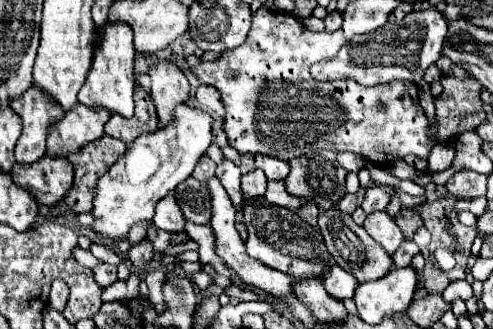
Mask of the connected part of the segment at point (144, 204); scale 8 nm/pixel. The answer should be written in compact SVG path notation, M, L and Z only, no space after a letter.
M178 105L174 121L154 133L136 137L136 141L128 145L126 153L112 165L112 169L100 177L96 185L96 197L92 201L94 207L90 211L96 219L92 229L100 233L100 237L120 241L128 235L132 225L150 221L156 203L192 175L198 159L204 155L210 143L212 117L194 109L192 105Z

